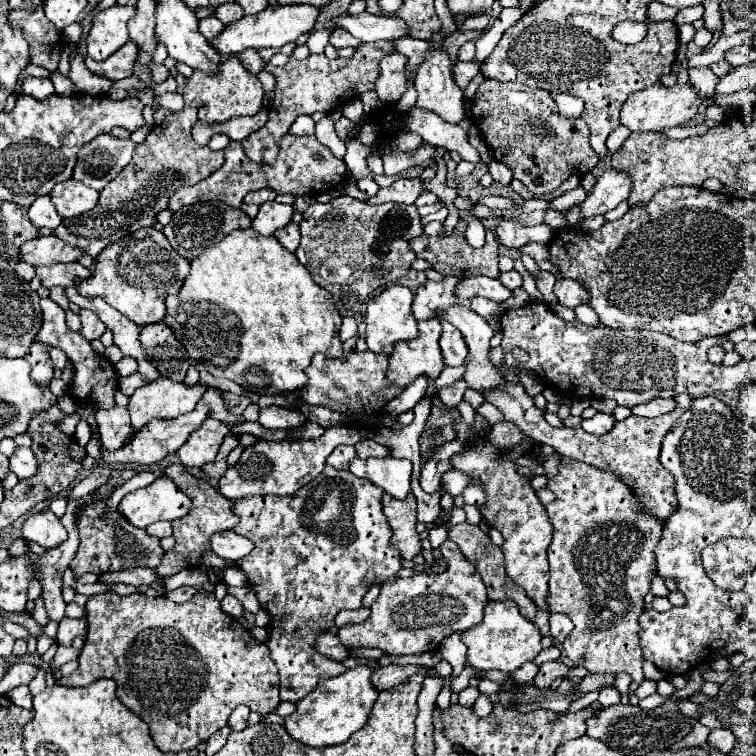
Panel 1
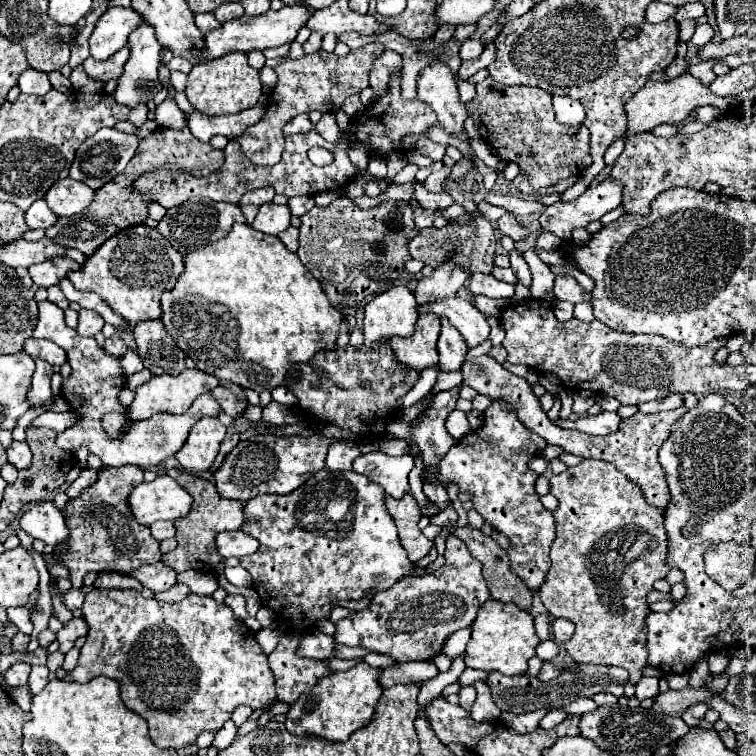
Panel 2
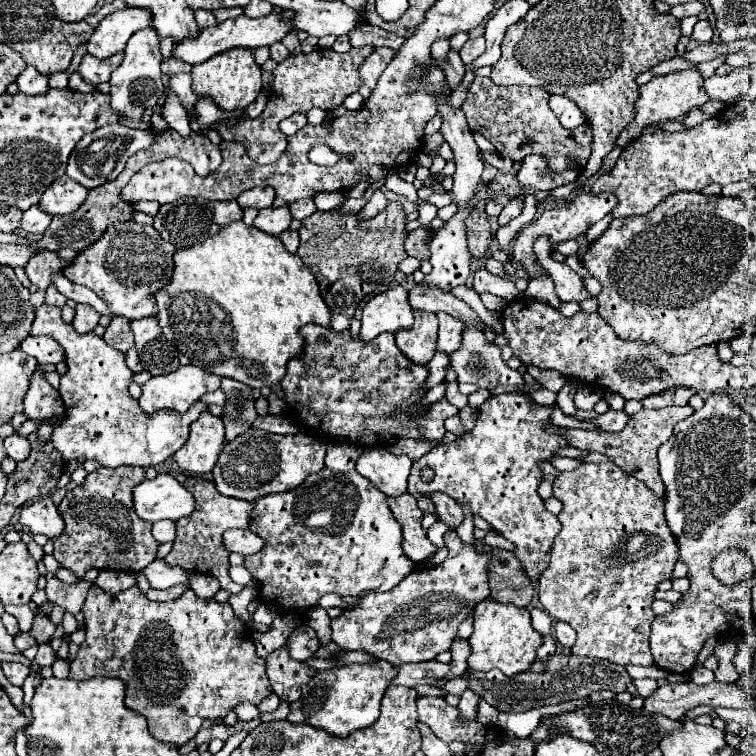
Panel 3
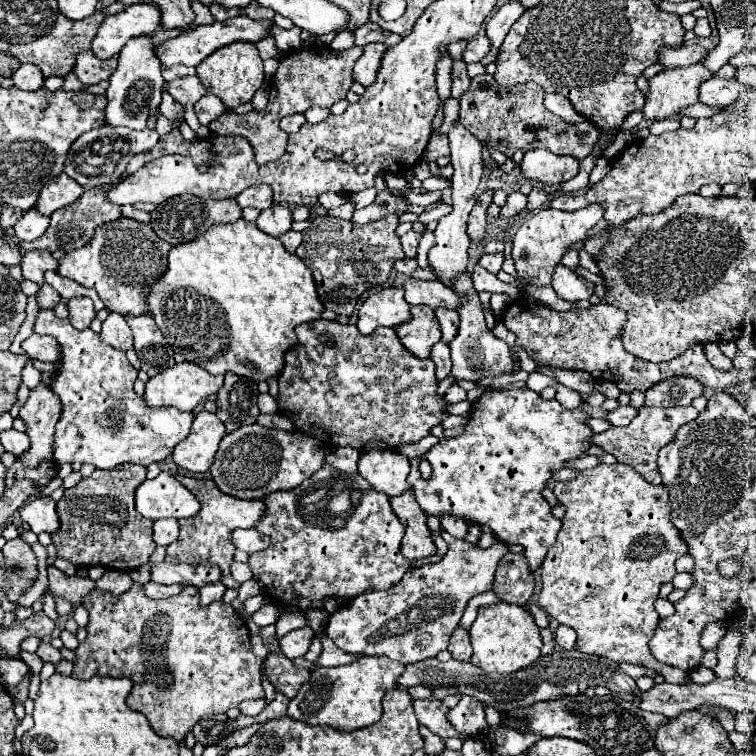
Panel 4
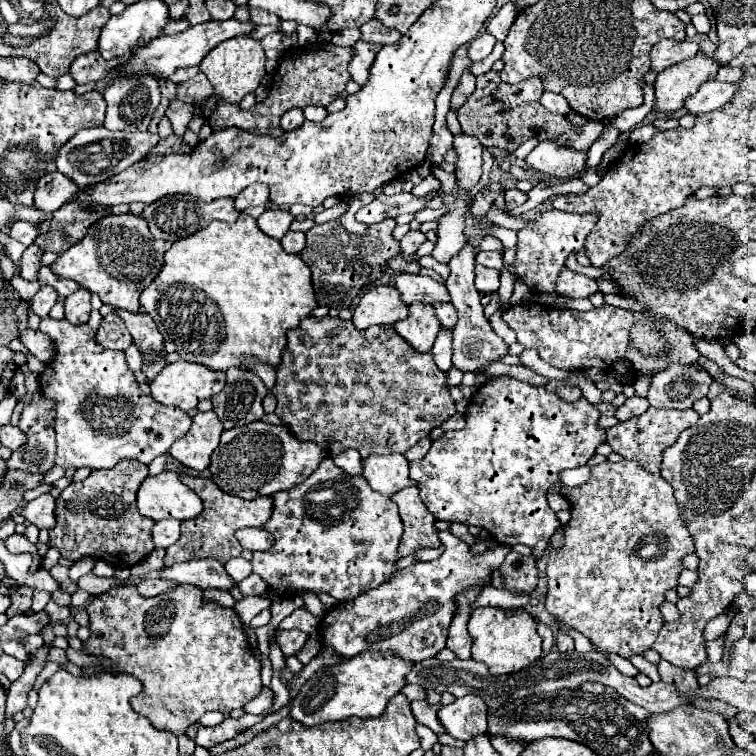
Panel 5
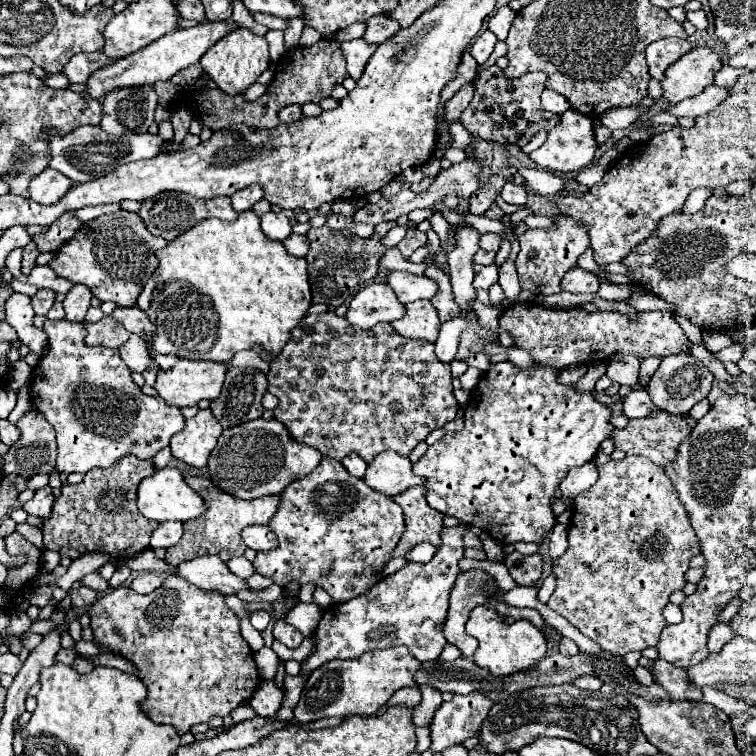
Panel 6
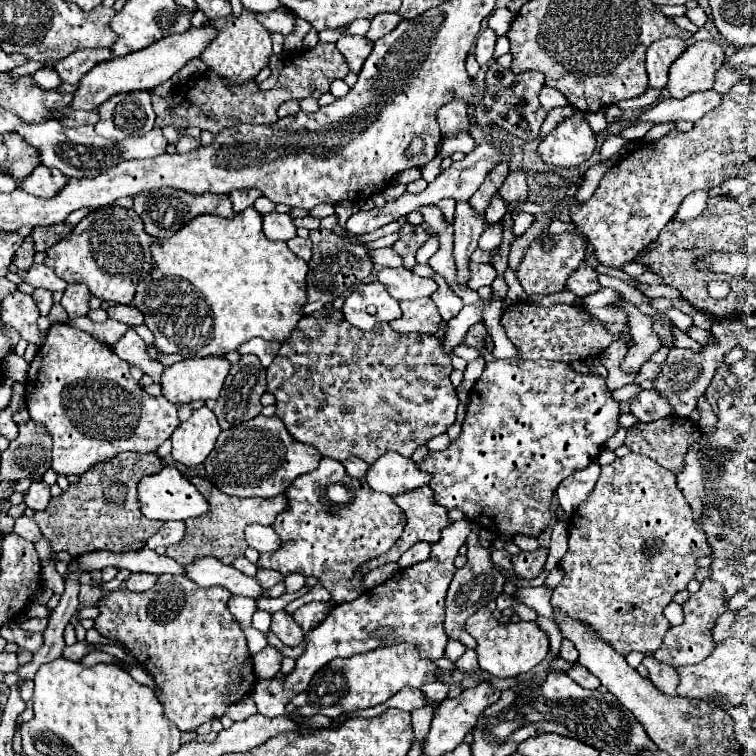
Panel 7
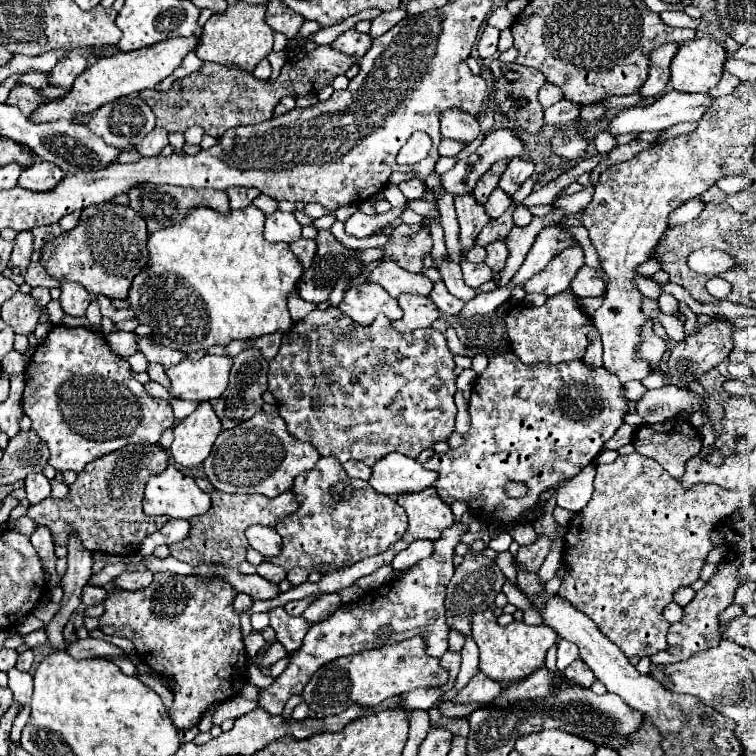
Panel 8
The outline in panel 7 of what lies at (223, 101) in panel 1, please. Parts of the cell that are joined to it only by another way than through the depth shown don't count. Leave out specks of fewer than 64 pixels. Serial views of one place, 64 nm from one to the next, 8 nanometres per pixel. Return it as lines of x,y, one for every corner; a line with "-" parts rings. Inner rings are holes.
244,10
240,16
232,14
232,16
226,16
224,20
212,20
212,26
218,30
218,36
200,54
200,60
212,72
216,72
226,82
226,86
236,86
236,84
244,84
248,80
254,80
258,76
258,72
264,66
268,66
268,58
272,54
270,32
258,24
254,12

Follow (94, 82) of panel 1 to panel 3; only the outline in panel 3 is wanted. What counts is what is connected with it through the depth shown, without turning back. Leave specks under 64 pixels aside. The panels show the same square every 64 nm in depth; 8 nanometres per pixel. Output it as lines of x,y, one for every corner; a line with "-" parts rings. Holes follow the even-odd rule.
72,72
72,74
70,74
70,90
78,90
78,92
94,92
96,86
84,82
84,78
80,76
80,72

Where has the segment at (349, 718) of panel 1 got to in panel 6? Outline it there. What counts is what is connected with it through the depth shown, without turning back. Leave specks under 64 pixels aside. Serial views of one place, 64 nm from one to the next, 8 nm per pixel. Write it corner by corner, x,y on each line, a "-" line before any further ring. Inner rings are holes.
388,648
388,650
368,650
354,660
332,660
316,668
294,708
294,718
300,724
314,722
320,718
344,718
350,714
374,716
402,686
412,686
412,672
420,666
412,660
408,648

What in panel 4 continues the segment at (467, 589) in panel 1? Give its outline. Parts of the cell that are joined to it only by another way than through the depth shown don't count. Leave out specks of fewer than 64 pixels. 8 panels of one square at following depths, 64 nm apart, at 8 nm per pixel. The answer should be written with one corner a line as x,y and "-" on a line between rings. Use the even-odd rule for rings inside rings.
440,532
448,544
446,556
436,564
410,568
404,578
388,590
372,590
352,598
328,618
326,634
338,648
350,654
388,656
400,664
434,658
446,650
470,598
492,588
496,564
508,546
498,542
492,548
478,548
466,540

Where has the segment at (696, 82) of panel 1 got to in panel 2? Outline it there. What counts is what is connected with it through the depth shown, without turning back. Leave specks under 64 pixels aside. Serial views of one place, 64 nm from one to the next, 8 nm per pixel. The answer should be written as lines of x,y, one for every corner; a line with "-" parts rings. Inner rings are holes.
714,62
694,64
694,66
690,66
690,68
688,68
688,72
690,72
694,78
698,78
704,86
708,86
710,82
714,82
714,78
712,78
712,64
714,64

